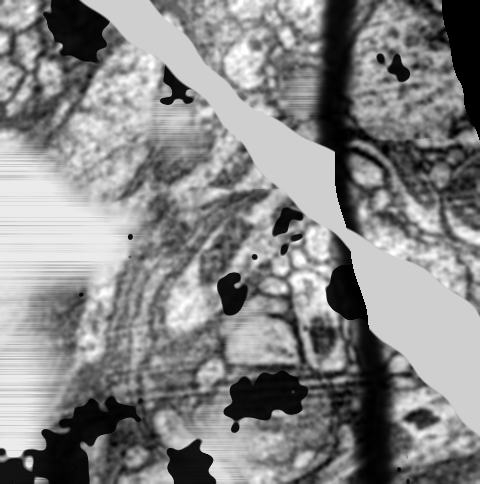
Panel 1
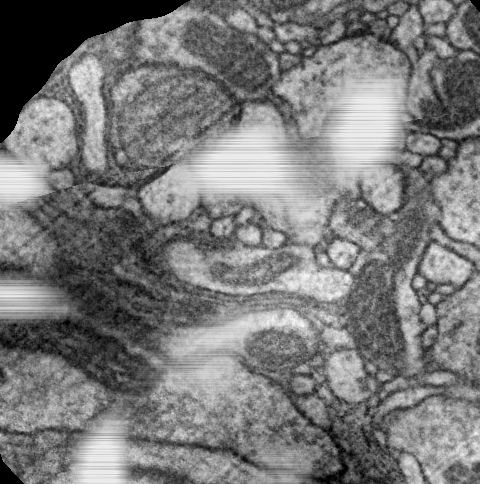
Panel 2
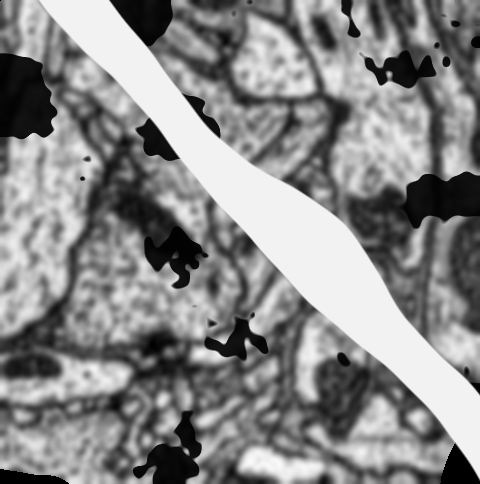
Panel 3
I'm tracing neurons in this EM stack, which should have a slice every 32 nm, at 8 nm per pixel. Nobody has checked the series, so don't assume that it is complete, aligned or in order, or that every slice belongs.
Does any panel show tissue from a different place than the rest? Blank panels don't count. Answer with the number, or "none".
3

